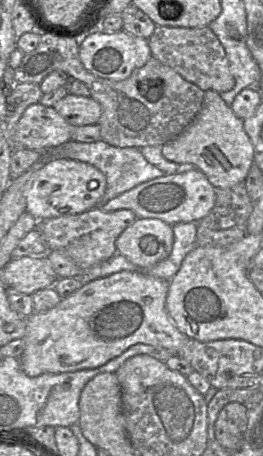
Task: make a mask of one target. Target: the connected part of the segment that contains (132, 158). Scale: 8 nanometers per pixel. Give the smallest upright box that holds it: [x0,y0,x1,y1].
[46,140,165,208]

